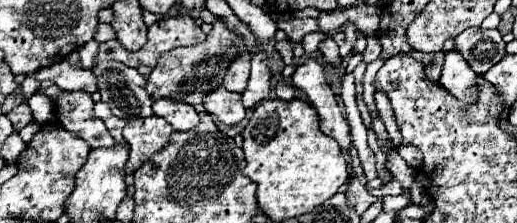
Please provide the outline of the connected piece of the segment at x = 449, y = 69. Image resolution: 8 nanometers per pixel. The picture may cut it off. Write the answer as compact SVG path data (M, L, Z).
M449 50L445 52L445 62L441 70L441 84L447 88L451 94L465 102L475 102L475 78L477 74L467 66L467 60L461 56L459 50Z

